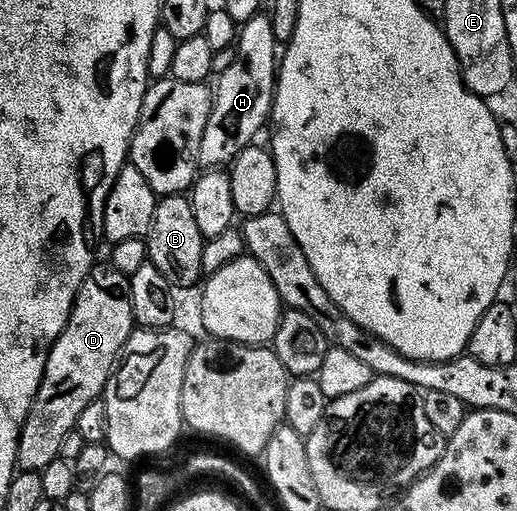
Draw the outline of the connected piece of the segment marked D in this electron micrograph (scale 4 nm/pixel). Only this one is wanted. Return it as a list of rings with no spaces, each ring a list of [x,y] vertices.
[[[94,263],[75,294],[69,317],[59,334],[59,338],[55,338],[55,342],[47,354],[47,362],[43,370],[43,378],[39,382],[39,390],[31,402],[29,413],[21,427],[17,443],[17,468],[20,471],[40,472],[47,466],[47,462],[60,457],[63,438],[67,438],[67,434],[76,429],[79,413],[92,400],[98,399],[104,393],[105,384],[115,371],[121,349],[124,348],[127,338],[134,330],[133,307],[129,297],[129,277],[124,276],[119,270],[115,270],[115,266],[111,263]]]

